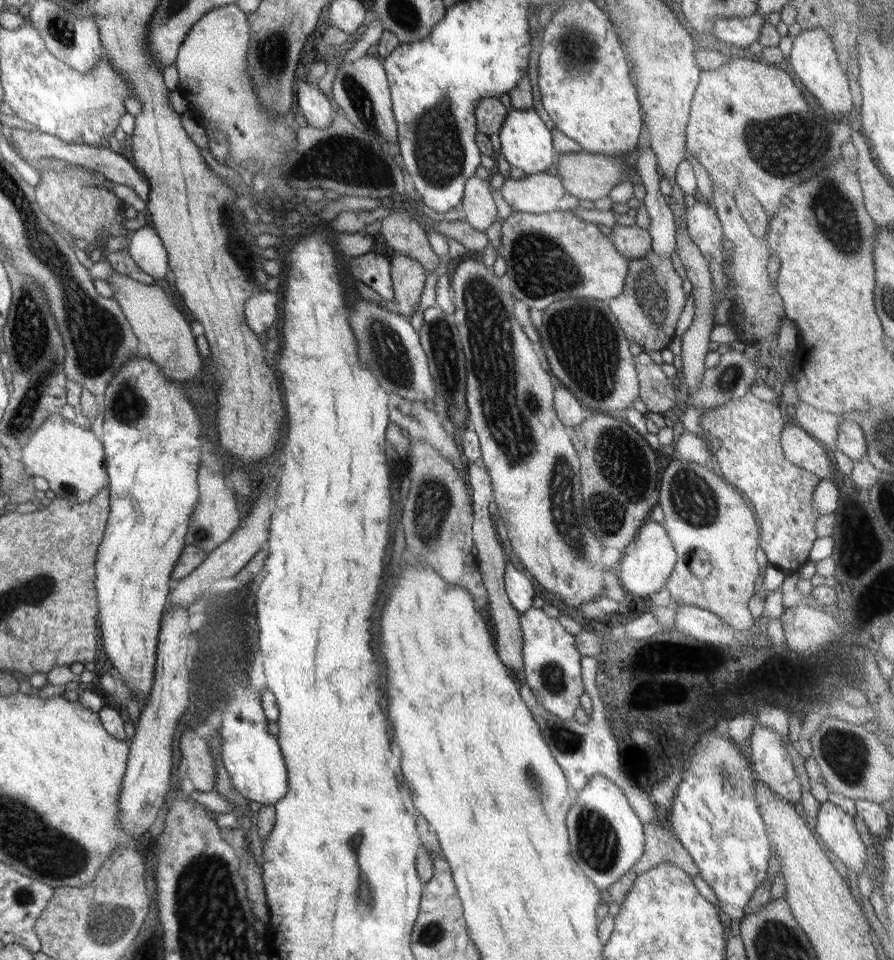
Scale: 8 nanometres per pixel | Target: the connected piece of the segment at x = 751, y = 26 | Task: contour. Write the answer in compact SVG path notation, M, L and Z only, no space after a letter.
M754 13L748 17L727 17L720 15L715 18L714 34L711 40L726 42L733 48L747 49L754 41L758 41L764 23L768 22L768 15Z

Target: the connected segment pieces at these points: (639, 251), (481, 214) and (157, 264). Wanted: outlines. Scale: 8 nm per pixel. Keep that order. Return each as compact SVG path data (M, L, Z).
M614 225L609 231L609 239L617 251L627 259L643 258L652 251L652 239L647 230L637 225Z
M478 176L466 181L460 208L468 224L480 232L486 232L493 222L500 219L489 180L485 181Z
M144 225L131 232L128 251L137 265L159 283L165 284L169 258L155 228Z

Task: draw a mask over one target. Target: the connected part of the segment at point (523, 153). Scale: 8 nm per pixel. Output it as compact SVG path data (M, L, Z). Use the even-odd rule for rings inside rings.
M534 108L528 110L510 109L499 132L500 153L510 163L510 167L519 168L528 175L549 172L558 154L553 147L553 136Z

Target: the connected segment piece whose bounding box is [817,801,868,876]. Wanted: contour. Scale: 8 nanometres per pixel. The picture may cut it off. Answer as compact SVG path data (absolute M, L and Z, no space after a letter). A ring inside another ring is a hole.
M833 802L820 805L817 815L817 831L826 848L841 860L847 869L857 876L866 870L867 850L856 831L854 817Z

